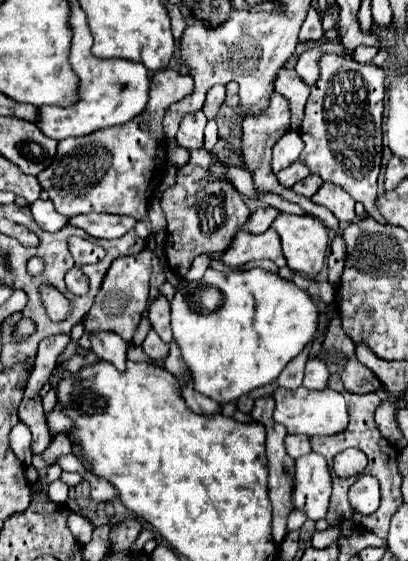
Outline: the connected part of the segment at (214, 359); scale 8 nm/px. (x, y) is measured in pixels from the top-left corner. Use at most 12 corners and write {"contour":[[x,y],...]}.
{"contour":[[209,268],[175,294],[195,390],[275,382],[317,338],[309,292]]}

